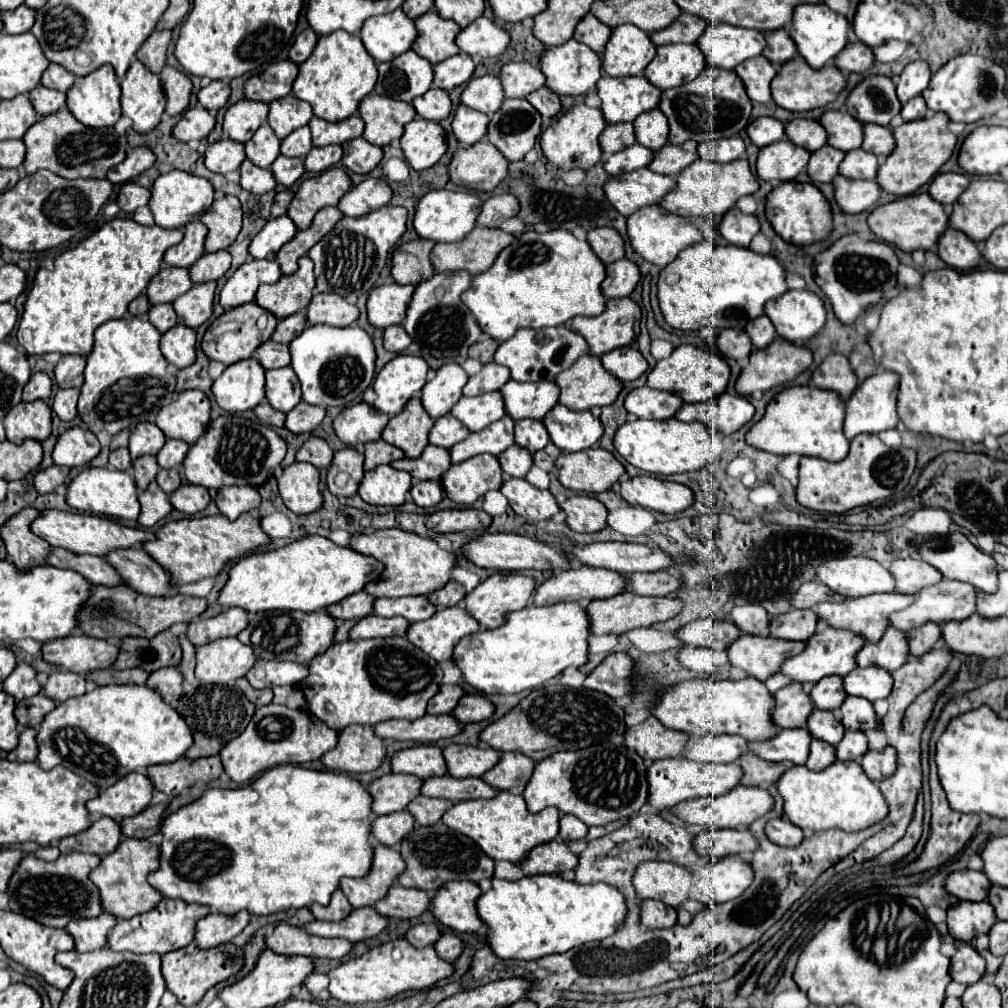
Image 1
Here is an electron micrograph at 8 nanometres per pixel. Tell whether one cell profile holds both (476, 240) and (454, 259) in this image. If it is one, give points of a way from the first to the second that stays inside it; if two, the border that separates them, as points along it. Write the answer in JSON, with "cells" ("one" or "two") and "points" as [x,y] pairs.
{"cells":"one","points":[[463,248]]}

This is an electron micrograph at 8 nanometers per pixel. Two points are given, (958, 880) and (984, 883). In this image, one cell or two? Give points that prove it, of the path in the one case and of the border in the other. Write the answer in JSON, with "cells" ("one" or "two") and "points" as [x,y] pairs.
{"cells":"one","points":[[973,876]]}

